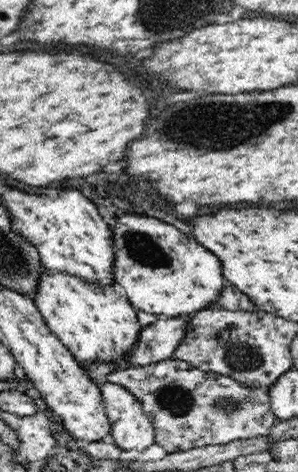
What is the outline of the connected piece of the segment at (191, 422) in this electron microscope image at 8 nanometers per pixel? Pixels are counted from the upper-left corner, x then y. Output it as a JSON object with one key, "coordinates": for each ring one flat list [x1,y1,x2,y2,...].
{"coordinates":[[169,358,157,363,118,372,111,372,108,381,120,385,132,393,151,420,155,430,155,441,167,453,186,452,189,449,205,447,206,445,225,445,237,440,265,436,275,425,276,415,270,408,270,398,264,388,249,389,243,387,232,377,219,375,197,369,188,361,179,358]]}

